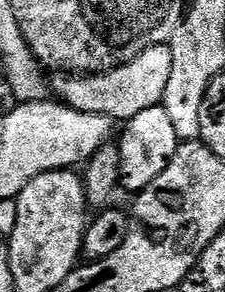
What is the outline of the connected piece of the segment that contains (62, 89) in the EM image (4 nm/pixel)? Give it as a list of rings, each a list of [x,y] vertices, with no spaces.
[[[168,45],[152,46],[127,64],[106,70],[104,74],[58,77],[56,97],[79,112],[102,114],[110,120],[128,120],[139,116],[146,108],[164,103],[167,80],[171,80],[172,59]]]

